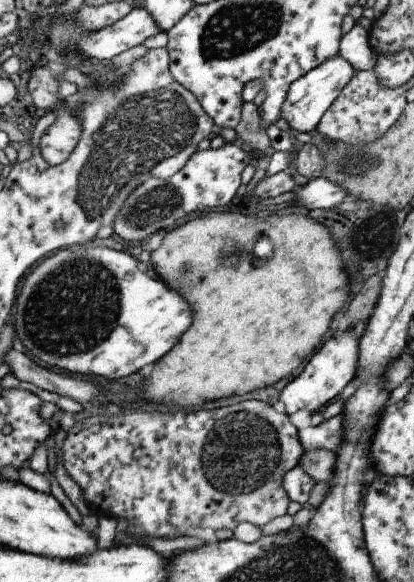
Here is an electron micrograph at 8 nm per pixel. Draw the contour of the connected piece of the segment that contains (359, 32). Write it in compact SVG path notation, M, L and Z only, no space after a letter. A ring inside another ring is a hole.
M356 23L346 33L339 44L339 54L358 71L373 70L377 58L369 43L369 32L360 23Z

